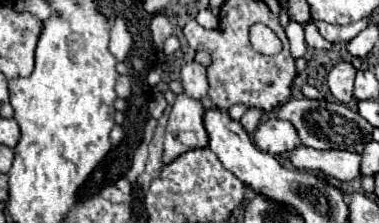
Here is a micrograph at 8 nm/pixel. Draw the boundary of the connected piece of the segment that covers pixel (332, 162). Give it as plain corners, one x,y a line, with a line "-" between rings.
300,145
290,151
290,161
296,169
322,171
340,181
352,181
360,175
360,155
348,151
318,151

